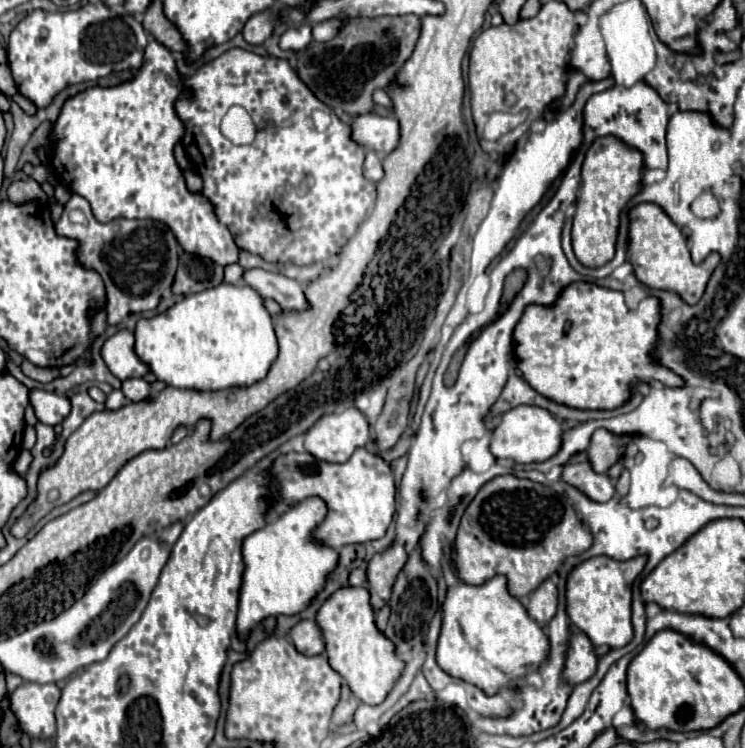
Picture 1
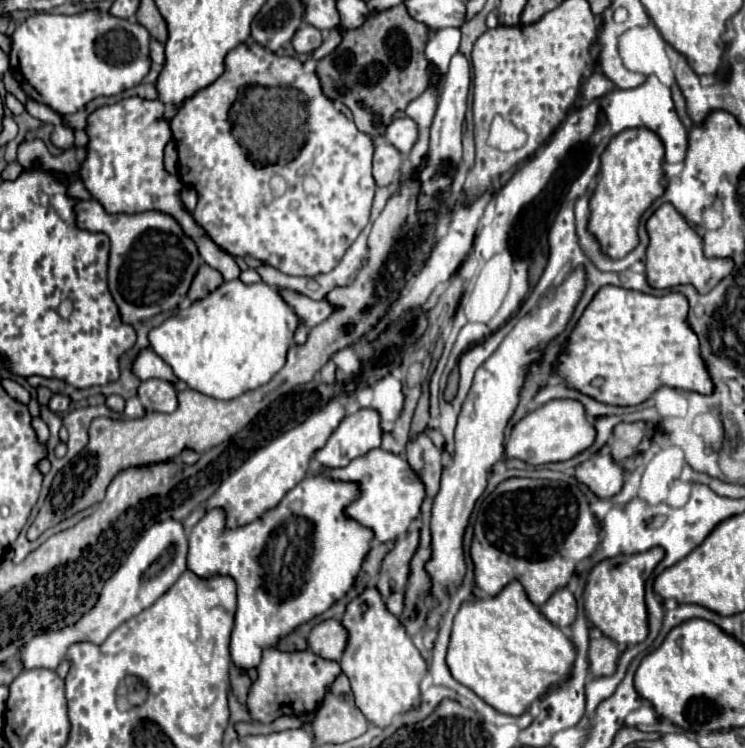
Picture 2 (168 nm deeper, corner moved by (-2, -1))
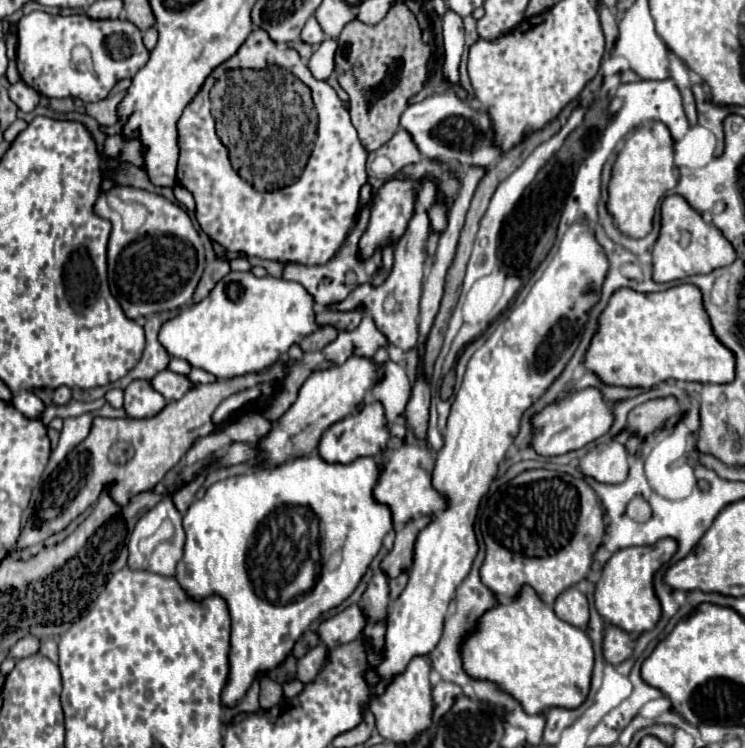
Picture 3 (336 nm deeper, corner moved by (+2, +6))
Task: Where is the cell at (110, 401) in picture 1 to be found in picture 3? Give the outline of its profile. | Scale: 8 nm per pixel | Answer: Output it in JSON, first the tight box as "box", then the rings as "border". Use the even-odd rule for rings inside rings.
{"box":[125,381,165,417],"border":[[[133,381],[125,389],[125,411],[129,417],[151,417],[165,407],[165,399],[151,389],[149,381]]]}

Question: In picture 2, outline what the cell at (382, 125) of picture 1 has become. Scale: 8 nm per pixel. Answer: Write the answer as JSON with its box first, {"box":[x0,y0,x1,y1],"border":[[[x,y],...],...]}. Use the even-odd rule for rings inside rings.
{"box":[385,118,419,156],"border":[[[397,118],[385,130],[385,140],[393,144],[403,156],[407,156],[419,138],[419,126],[411,118]]]}

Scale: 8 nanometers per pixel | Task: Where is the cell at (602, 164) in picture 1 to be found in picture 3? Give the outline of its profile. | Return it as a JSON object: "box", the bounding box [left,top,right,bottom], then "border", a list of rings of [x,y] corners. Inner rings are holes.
{"box":[607,121,677,237],"border":[[[651,121],[631,131],[615,159],[609,179],[607,211],[611,213],[617,229],[627,237],[645,237],[651,231],[653,215],[659,199],[677,185],[673,165],[673,139],[661,121]]]}

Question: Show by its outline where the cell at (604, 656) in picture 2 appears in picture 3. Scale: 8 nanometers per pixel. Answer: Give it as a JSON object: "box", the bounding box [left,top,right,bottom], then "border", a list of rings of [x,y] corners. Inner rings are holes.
{"box":[603,627,631,665],"border":[[[607,627],[603,637],[603,655],[611,665],[619,665],[631,657],[631,635],[619,627]]]}

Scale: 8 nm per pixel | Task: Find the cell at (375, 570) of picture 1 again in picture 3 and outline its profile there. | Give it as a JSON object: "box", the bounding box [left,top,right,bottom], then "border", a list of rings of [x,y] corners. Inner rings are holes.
{"box":[381,517,431,577],"border":[[[419,517],[409,521],[395,537],[395,545],[393,549],[387,553],[389,557],[383,559],[381,569],[389,575],[389,577],[397,577],[401,571],[409,571],[411,563],[413,563],[413,543],[417,533],[431,521],[431,517]]]}

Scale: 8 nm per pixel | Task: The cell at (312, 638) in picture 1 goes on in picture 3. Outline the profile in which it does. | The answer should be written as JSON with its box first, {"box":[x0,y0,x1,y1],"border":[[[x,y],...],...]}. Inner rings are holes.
{"box":[319,605,365,647],"border":[[[349,605],[341,613],[325,619],[319,625],[319,637],[327,647],[337,647],[341,643],[351,643],[361,637],[365,617],[359,605]]]}

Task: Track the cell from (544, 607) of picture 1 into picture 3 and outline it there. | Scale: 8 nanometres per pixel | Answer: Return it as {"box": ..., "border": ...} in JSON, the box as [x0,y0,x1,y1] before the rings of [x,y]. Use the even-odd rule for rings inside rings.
{"box":[553,587,589,629],"border":[[[569,587],[565,589],[553,603],[553,611],[559,619],[567,621],[569,625],[575,625],[575,627],[581,627],[585,629],[587,627],[587,621],[589,621],[589,603],[587,603],[587,597],[577,591],[575,587]]]}

